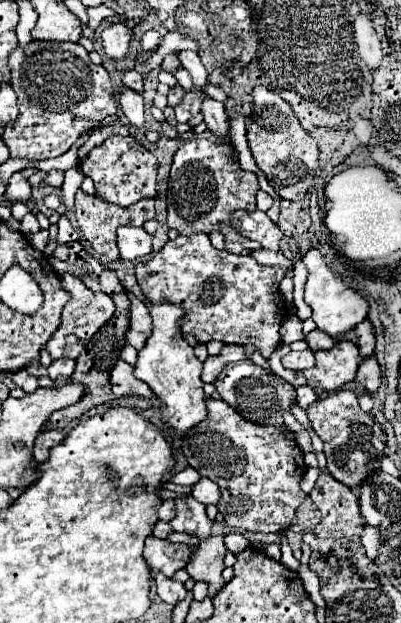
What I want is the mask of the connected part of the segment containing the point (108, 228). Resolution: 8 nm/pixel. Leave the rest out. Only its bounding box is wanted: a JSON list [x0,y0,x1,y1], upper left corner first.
[75,189,155,262]

